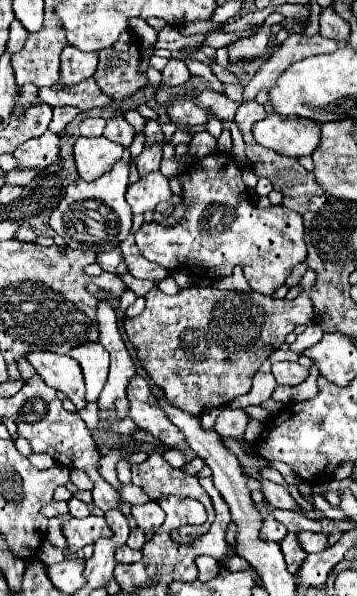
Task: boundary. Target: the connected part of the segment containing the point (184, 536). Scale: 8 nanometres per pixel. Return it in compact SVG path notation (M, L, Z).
M207 520L203 526L181 526L179 530L171 532L171 540L187 544L187 542L195 540L199 534L205 534L209 530L209 526L211 526L211 520Z

